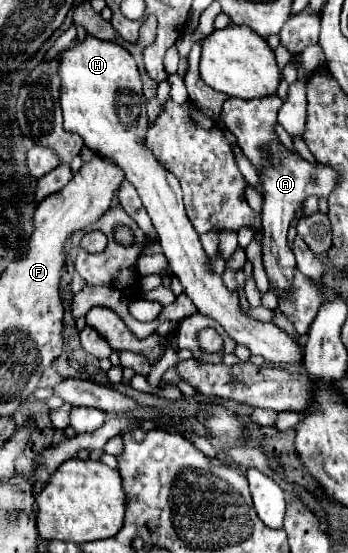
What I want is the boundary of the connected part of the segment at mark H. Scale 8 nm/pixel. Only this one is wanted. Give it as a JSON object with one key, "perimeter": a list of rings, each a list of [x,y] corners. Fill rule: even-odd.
{"perimeter":[[[87,34],[85,40],[75,40],[67,50],[63,50],[59,60],[59,78],[59,104],[63,110],[65,130],[79,134],[83,142],[101,156],[113,158],[113,162],[117,162],[117,166],[121,166],[125,172],[125,178],[137,188],[139,198],[143,200],[143,206],[157,228],[159,244],[169,268],[179,278],[183,292],[191,298],[197,312],[217,320],[237,344],[247,346],[251,354],[259,354],[267,362],[299,362],[303,358],[301,346],[275,324],[243,314],[237,290],[227,290],[221,276],[213,274],[199,234],[185,214],[183,194],[177,178],[169,174],[145,148],[145,132],[149,128],[145,112],[147,100],[141,90],[141,76],[133,56],[115,42],[99,40]]]}

